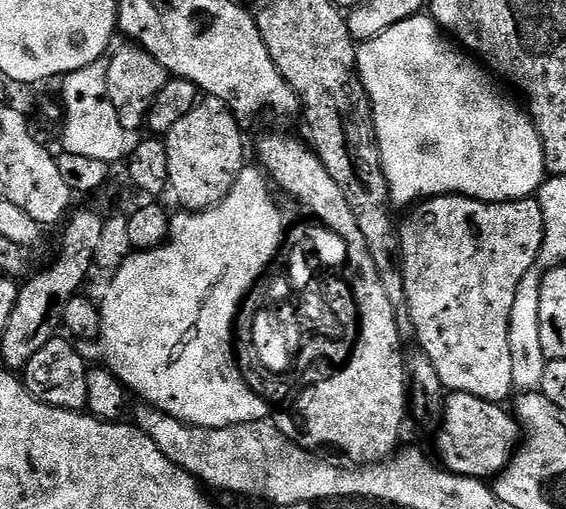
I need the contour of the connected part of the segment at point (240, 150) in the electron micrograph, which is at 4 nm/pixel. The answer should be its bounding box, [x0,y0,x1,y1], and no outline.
[164,96,247,211]

